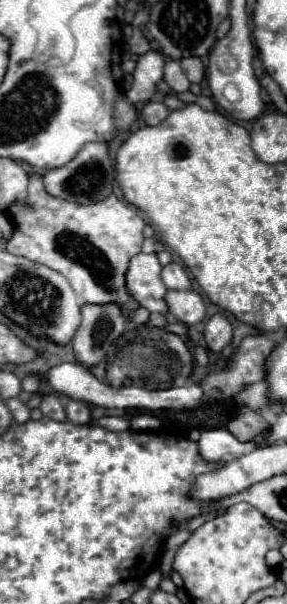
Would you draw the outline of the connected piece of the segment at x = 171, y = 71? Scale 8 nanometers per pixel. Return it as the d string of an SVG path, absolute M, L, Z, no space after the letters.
M169 60L169 62L165 64L165 76L163 76L163 80L165 80L165 82L169 84L169 88L171 88L173 92L177 92L177 94L189 90L189 80L187 80L187 76L183 74L179 62L175 62L175 60Z

